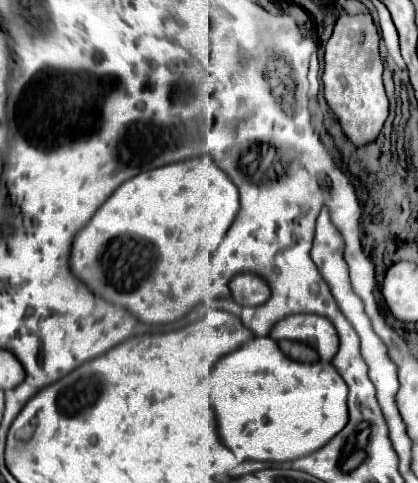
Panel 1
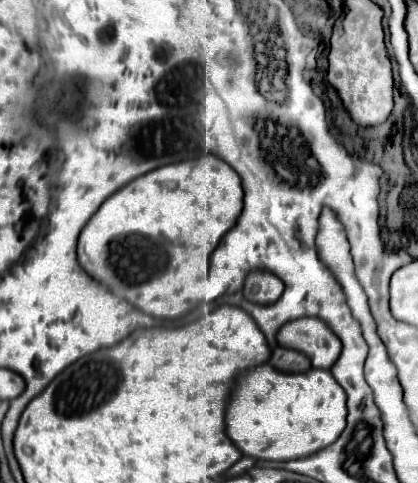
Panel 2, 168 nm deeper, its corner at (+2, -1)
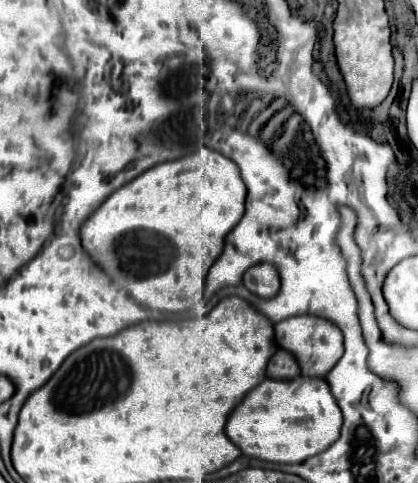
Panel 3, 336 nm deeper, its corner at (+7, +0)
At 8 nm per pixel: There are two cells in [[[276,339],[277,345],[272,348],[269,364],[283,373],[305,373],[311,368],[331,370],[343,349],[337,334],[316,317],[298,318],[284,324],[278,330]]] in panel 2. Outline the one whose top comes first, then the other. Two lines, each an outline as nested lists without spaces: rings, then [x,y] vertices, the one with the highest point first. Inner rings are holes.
[[[320,318],[294,319],[277,332],[277,345],[302,352],[310,359],[312,368],[331,370],[340,353],[342,342]]]
[[[275,345],[272,349],[269,364],[275,370],[282,371],[283,373],[305,373],[311,370],[312,364],[310,359],[302,352],[279,345]]]

